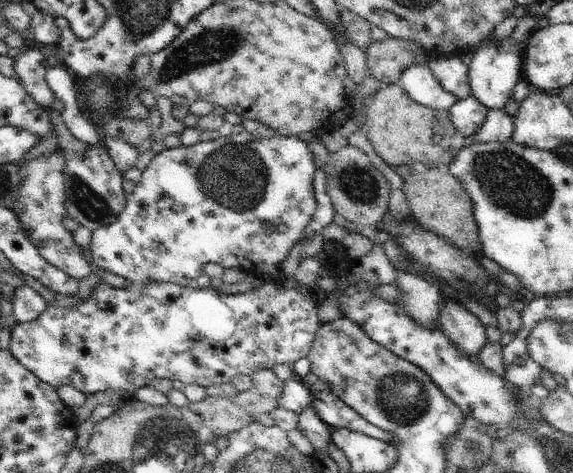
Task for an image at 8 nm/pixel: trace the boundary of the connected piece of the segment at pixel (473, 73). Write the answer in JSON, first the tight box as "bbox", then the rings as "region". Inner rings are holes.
{"bbox":[468,38,524,110],"region":[[[511,38],[506,40],[491,40],[482,42],[481,48],[473,52],[473,58],[468,68],[471,96],[481,102],[487,110],[503,110],[512,97],[515,84],[523,76],[522,64],[524,49],[520,44],[513,44]]]}

